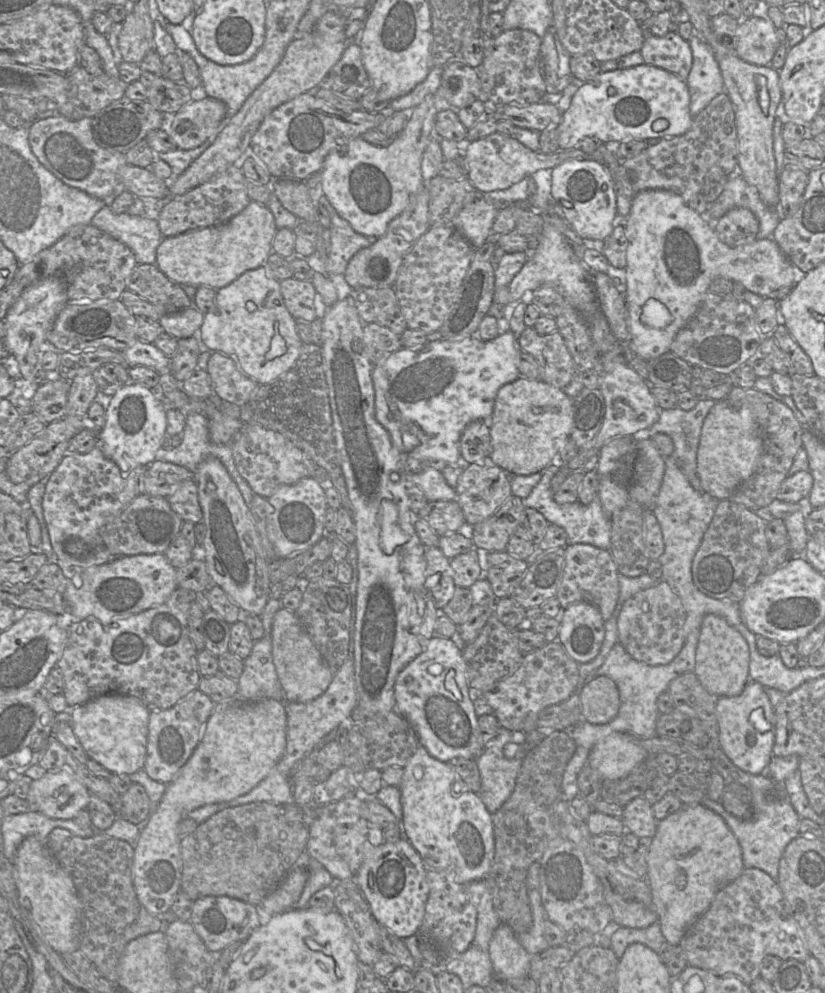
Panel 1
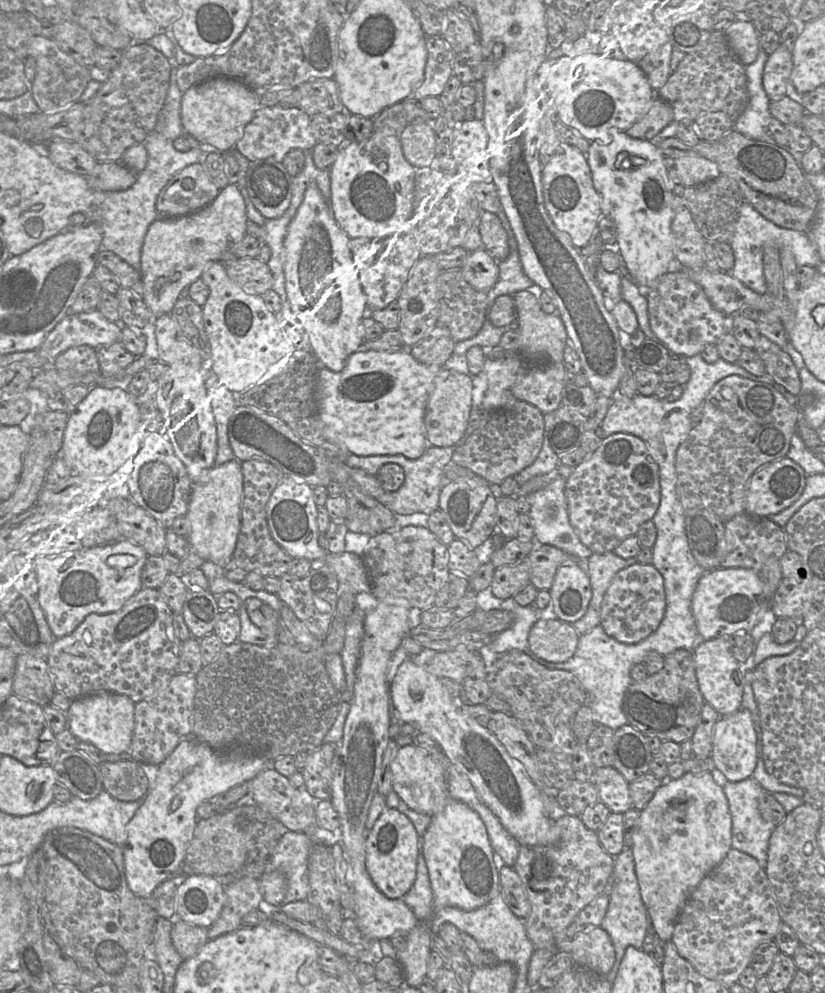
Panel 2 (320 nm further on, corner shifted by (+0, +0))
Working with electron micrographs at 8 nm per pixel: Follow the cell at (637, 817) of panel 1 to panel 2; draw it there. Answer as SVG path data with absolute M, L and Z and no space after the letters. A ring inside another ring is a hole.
M614 767L595 768L592 782L602 802L613 813L624 814L633 808L629 783Z

